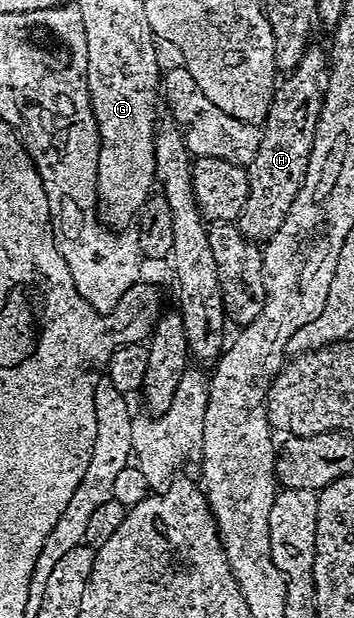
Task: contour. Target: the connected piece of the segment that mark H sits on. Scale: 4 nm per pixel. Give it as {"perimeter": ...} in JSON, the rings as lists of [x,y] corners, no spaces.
{"perimeter":[[[306,47],[299,66],[273,89],[271,106],[256,141],[257,153],[253,161],[247,164],[250,192],[239,217],[239,227],[249,240],[268,242],[279,226],[283,226],[283,218],[287,218],[291,202],[295,202],[297,192],[301,189],[307,174],[307,162],[311,158],[315,126],[321,113],[322,76],[326,68],[326,49],[324,52],[321,48]]]}

